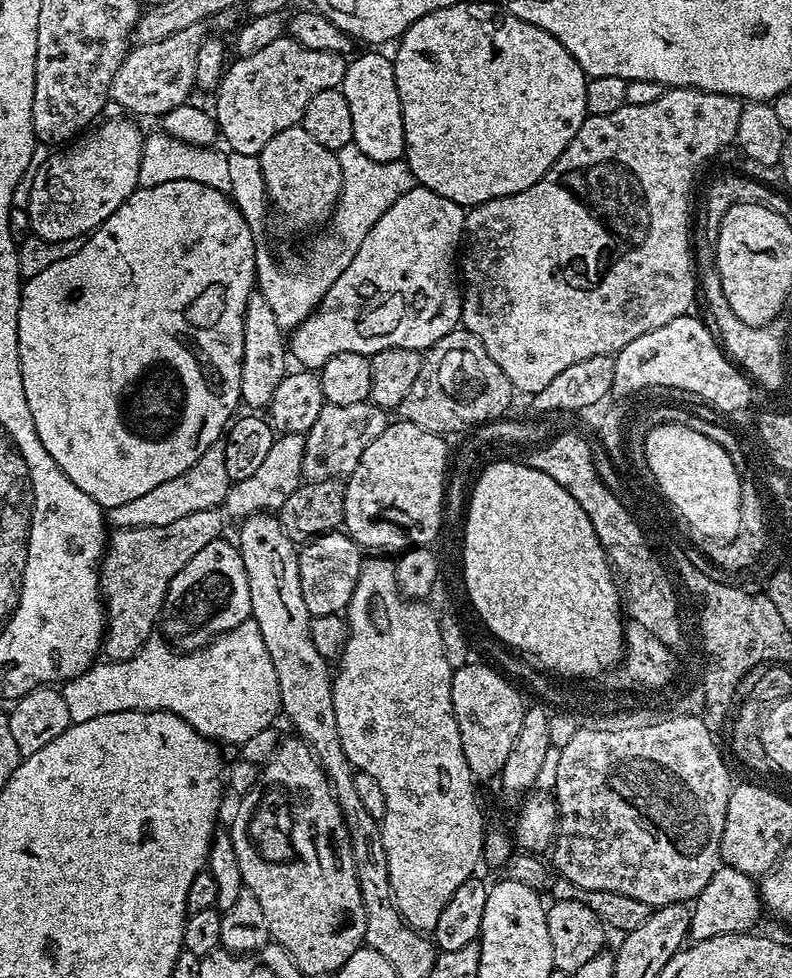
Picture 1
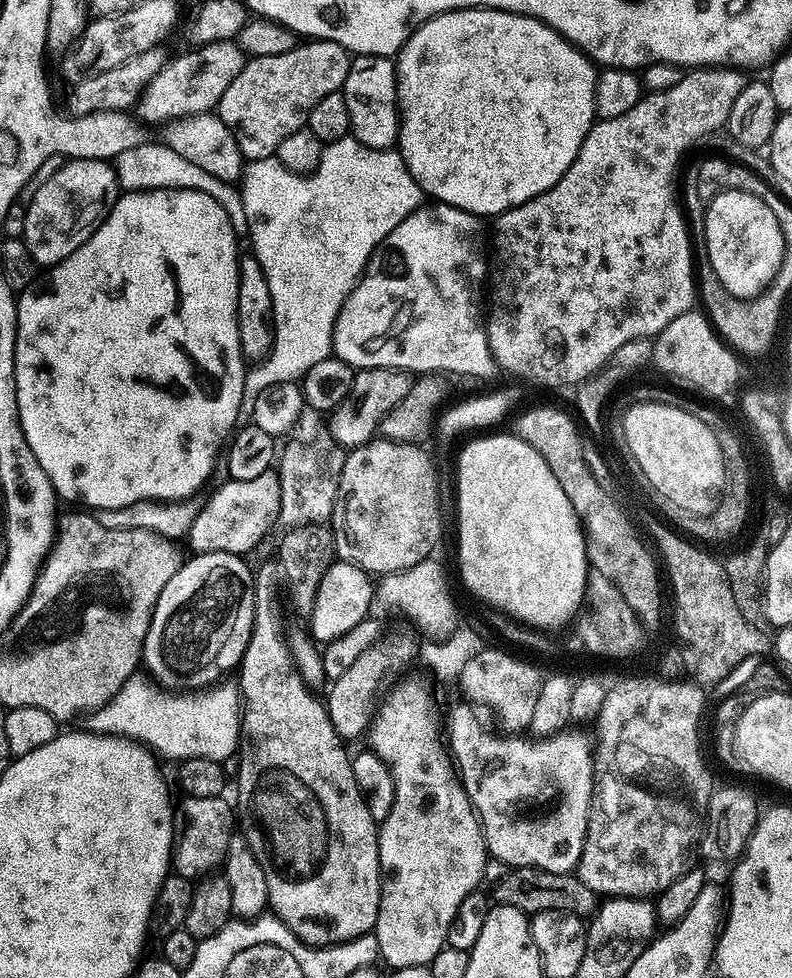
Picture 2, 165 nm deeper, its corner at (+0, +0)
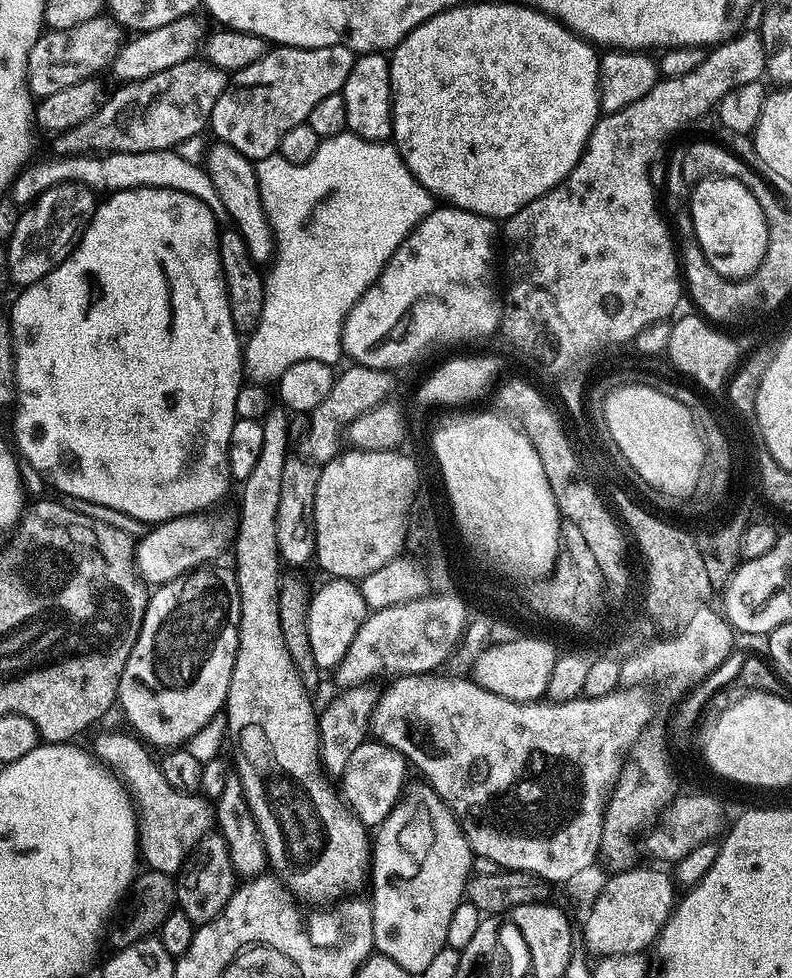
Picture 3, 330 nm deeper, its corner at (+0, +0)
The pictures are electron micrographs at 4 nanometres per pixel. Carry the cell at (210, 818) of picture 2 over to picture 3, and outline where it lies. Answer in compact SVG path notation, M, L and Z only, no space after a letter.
M124 732L98 733L96 741L90 745L91 751L105 768L115 773L128 790L136 812L138 852L143 863L145 860L145 865L154 871L179 873L189 863L201 838L213 831L213 809L203 795L174 790L174 786L166 782L154 756L152 760L153 753L144 741Z

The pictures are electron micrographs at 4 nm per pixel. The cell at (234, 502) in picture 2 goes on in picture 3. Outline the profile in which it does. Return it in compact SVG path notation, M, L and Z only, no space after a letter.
M200 514L180 516L177 520L165 520L163 524L149 527L136 544L136 571L148 586L168 584L179 576L207 565L220 552L220 540L212 524Z

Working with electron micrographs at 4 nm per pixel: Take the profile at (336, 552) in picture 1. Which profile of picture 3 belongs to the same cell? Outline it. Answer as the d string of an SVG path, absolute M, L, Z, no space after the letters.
M335 578L325 581L317 592L311 593L308 602L308 633L314 662L318 662L322 670L335 670L350 650L351 644L359 634L359 627L369 616L370 609L362 598L359 583Z

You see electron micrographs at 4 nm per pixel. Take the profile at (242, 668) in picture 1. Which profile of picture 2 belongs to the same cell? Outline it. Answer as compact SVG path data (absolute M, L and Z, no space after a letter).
M143 675L129 678L114 698L95 709L89 715L87 731L139 740L173 762L190 758L224 762L227 756L237 755L242 739L242 697L235 683L217 682L203 690L165 690Z

